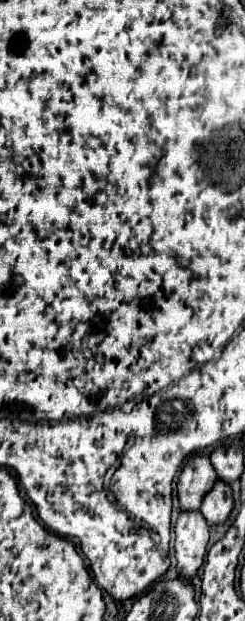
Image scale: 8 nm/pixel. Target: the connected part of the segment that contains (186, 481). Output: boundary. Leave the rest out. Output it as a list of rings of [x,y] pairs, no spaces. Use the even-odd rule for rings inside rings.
[[[192,455],[184,465],[178,479],[178,499],[182,511],[196,511],[202,497],[212,489],[218,479],[208,455]]]

